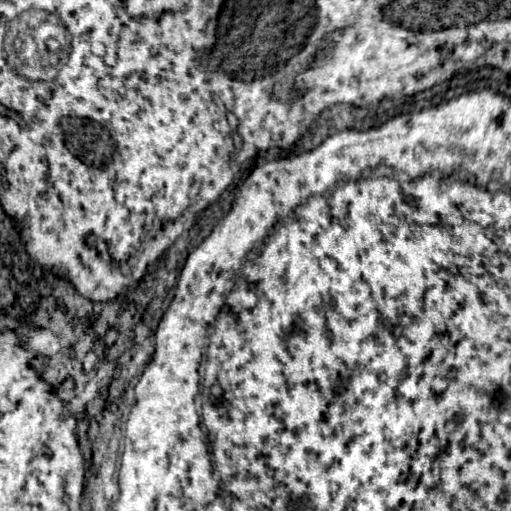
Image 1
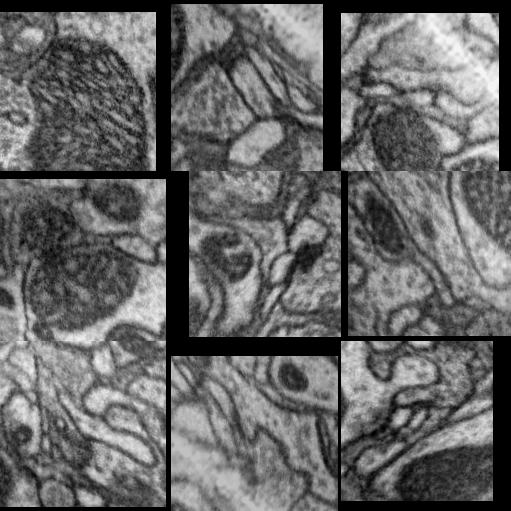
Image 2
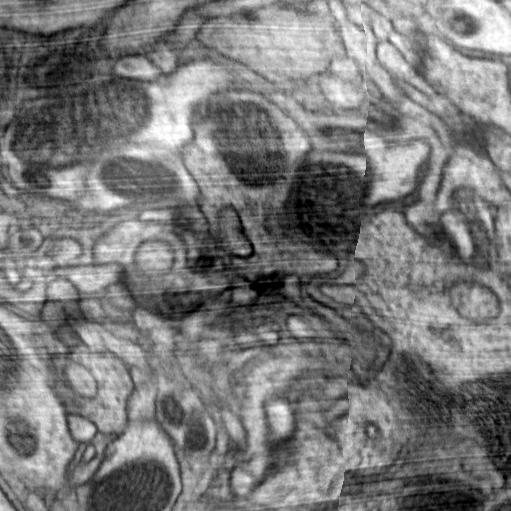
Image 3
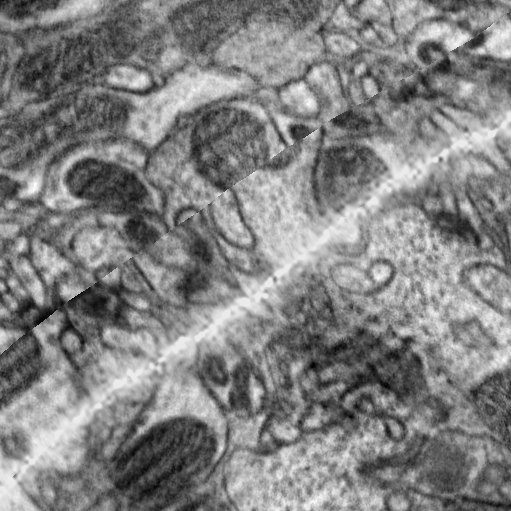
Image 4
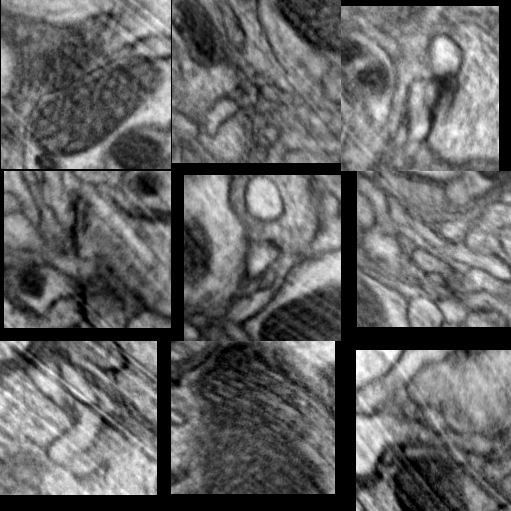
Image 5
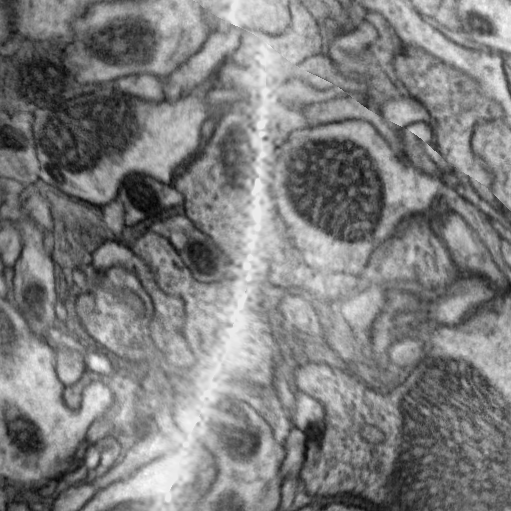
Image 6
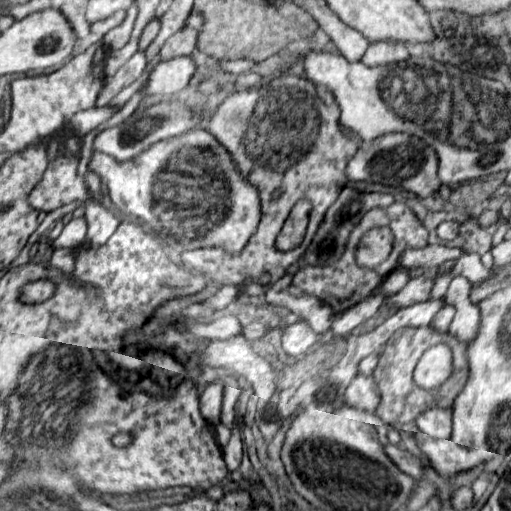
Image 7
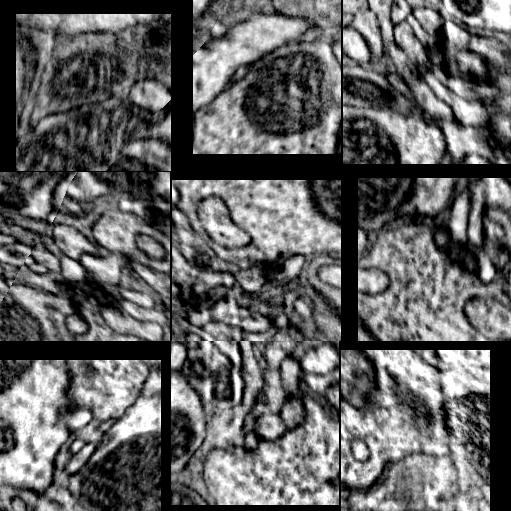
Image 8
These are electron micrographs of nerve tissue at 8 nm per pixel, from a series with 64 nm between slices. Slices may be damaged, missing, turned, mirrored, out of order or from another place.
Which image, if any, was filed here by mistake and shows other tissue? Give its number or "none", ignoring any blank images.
1

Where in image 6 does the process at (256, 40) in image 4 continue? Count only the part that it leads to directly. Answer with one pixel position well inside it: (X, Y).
(254, 0)

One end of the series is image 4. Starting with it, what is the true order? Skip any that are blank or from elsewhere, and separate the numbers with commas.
4, 8, 3, 7, 5, 2, 6

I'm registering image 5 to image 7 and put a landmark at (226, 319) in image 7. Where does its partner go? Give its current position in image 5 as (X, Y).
(290, 129)

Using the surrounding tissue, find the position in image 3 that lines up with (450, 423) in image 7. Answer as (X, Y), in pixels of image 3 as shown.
(70, 426)

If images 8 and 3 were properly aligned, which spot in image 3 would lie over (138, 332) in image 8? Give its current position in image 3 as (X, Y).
(112, 352)

